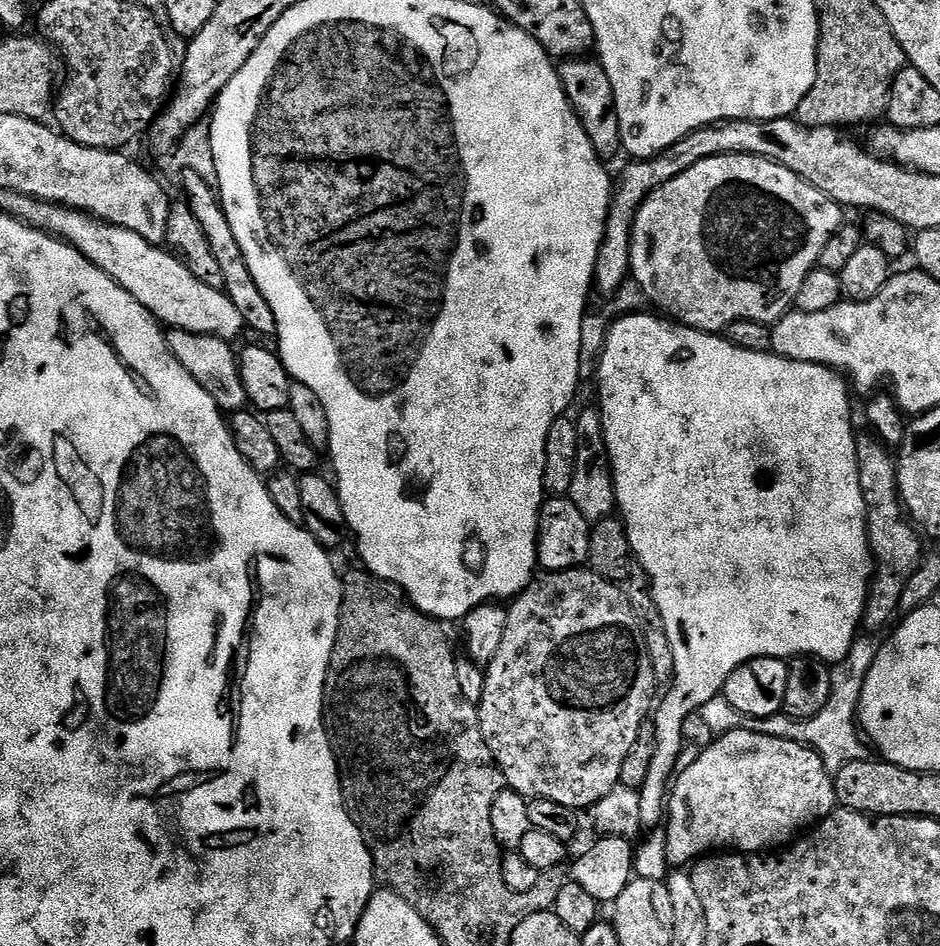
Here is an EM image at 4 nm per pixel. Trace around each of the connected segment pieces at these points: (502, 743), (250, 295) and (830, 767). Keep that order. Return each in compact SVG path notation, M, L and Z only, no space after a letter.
M584 566L565 572L541 571L533 575L520 595L507 605L507 609L506 634L502 638L502 646L498 649L494 662L486 665L484 673L482 702L478 705L482 738L486 738L486 746L490 746L490 754L496 759L504 783L511 791L528 800L549 800L577 810L587 810L594 806L594 802L606 798L606 794L610 794L610 790L614 790L620 783L622 762L626 762L626 754L630 754L630 746L634 746L634 738L638 738L657 699L658 685L654 666L650 666L650 654L646 650L644 628L634 614L627 591L617 581L602 578L597 572Z
M185 171L184 175L184 192L186 202L190 210L194 210L194 218L198 218L198 223L202 225L202 230L206 234L210 247L217 259L222 275L226 281L224 292L234 302L234 307L238 309L238 314L242 314L245 325L249 329L253 328L260 336L276 335L276 323L274 322L274 310L262 298L262 290L254 282L254 274L250 274L250 266L246 266L246 254L242 254L242 246L238 246L238 238L234 238L234 230L230 230L230 222L226 218L224 208L220 204L220 198L217 189L206 178L200 174Z
M868 634L857 635L846 658L831 665L830 702L826 702L822 714L814 718L791 720L789 716L781 714L759 720L734 710L734 706L730 706L730 702L726 702L726 698L721 694L710 698L710 702L706 702L706 706L700 708L702 719L710 725L710 730L714 730L717 736L725 736L728 732L741 728L750 730L754 734L766 734L770 738L782 738L805 744L807 748L813 748L824 759L826 770L833 774L840 772L842 766L850 762L867 760L870 756L870 748L858 723L860 699L862 698L862 686L866 686L866 674L870 674L870 666L874 666L874 658L880 653L880 644L872 641L870 637L872 636Z

